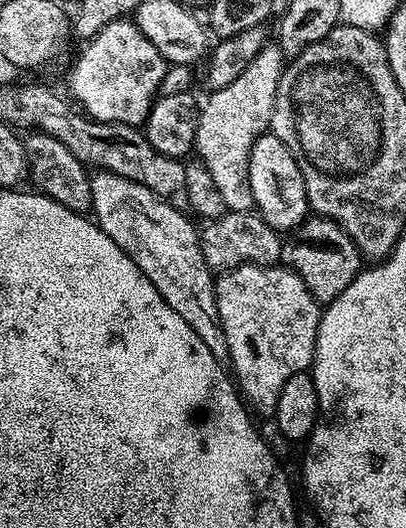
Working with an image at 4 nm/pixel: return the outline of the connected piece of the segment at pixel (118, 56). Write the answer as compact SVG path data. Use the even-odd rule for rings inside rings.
M123 18L110 22L82 48L68 76L71 99L89 120L143 125L152 109L152 101L157 98L159 83L166 69L166 61L162 54L158 54L154 42L150 42L150 38L146 38L131 19Z

